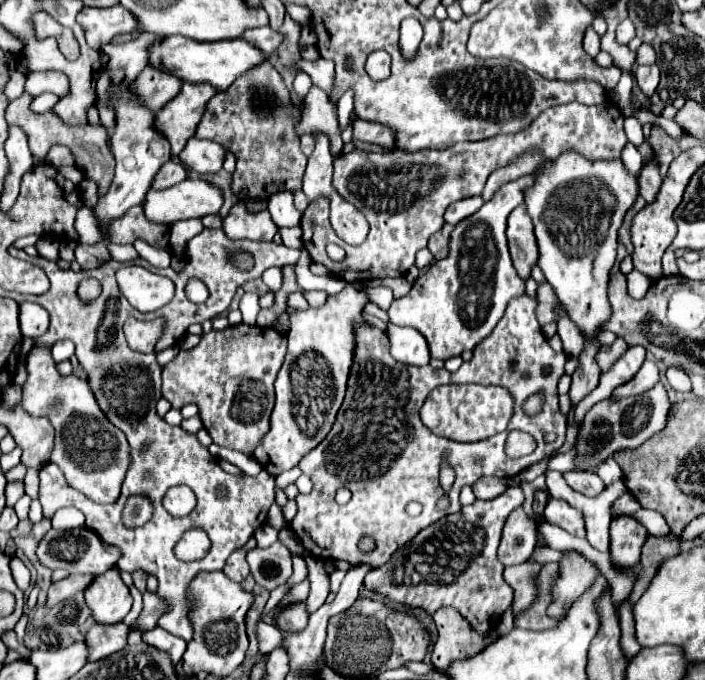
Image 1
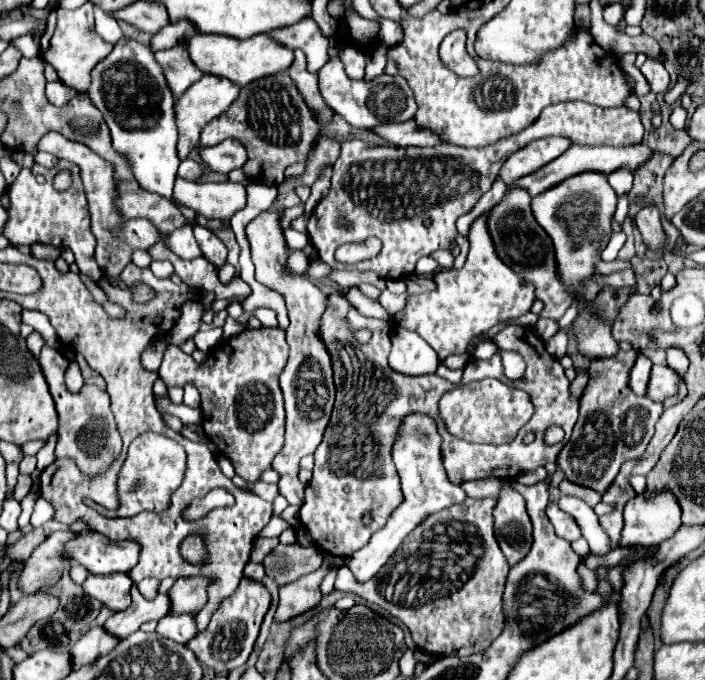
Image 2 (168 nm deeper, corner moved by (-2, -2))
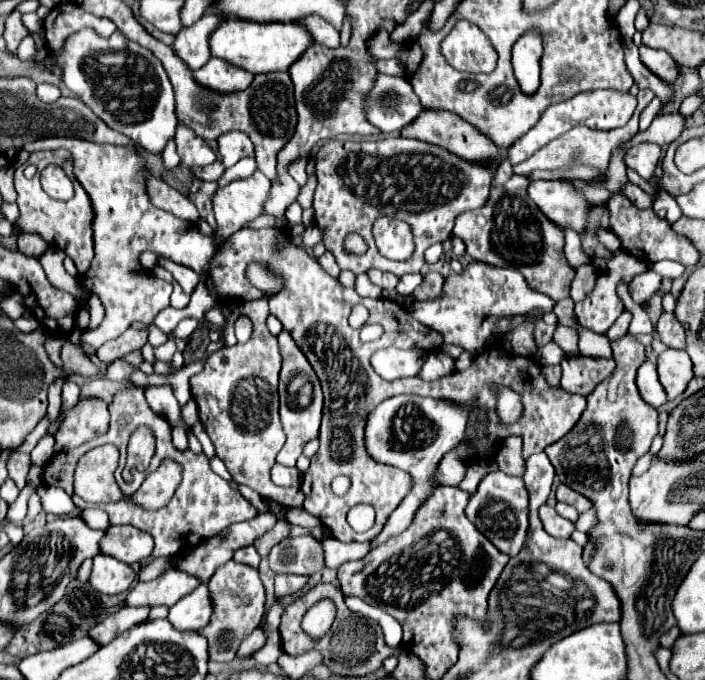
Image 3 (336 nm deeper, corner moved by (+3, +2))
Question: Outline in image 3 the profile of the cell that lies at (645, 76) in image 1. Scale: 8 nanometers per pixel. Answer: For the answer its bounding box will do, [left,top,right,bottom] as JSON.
[639,45,681,81]

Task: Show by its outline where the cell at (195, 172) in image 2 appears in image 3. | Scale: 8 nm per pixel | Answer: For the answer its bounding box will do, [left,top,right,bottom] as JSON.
[193,161,225,181]

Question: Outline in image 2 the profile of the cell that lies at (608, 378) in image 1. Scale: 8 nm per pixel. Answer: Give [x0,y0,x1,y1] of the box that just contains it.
[628,353,652,395]

